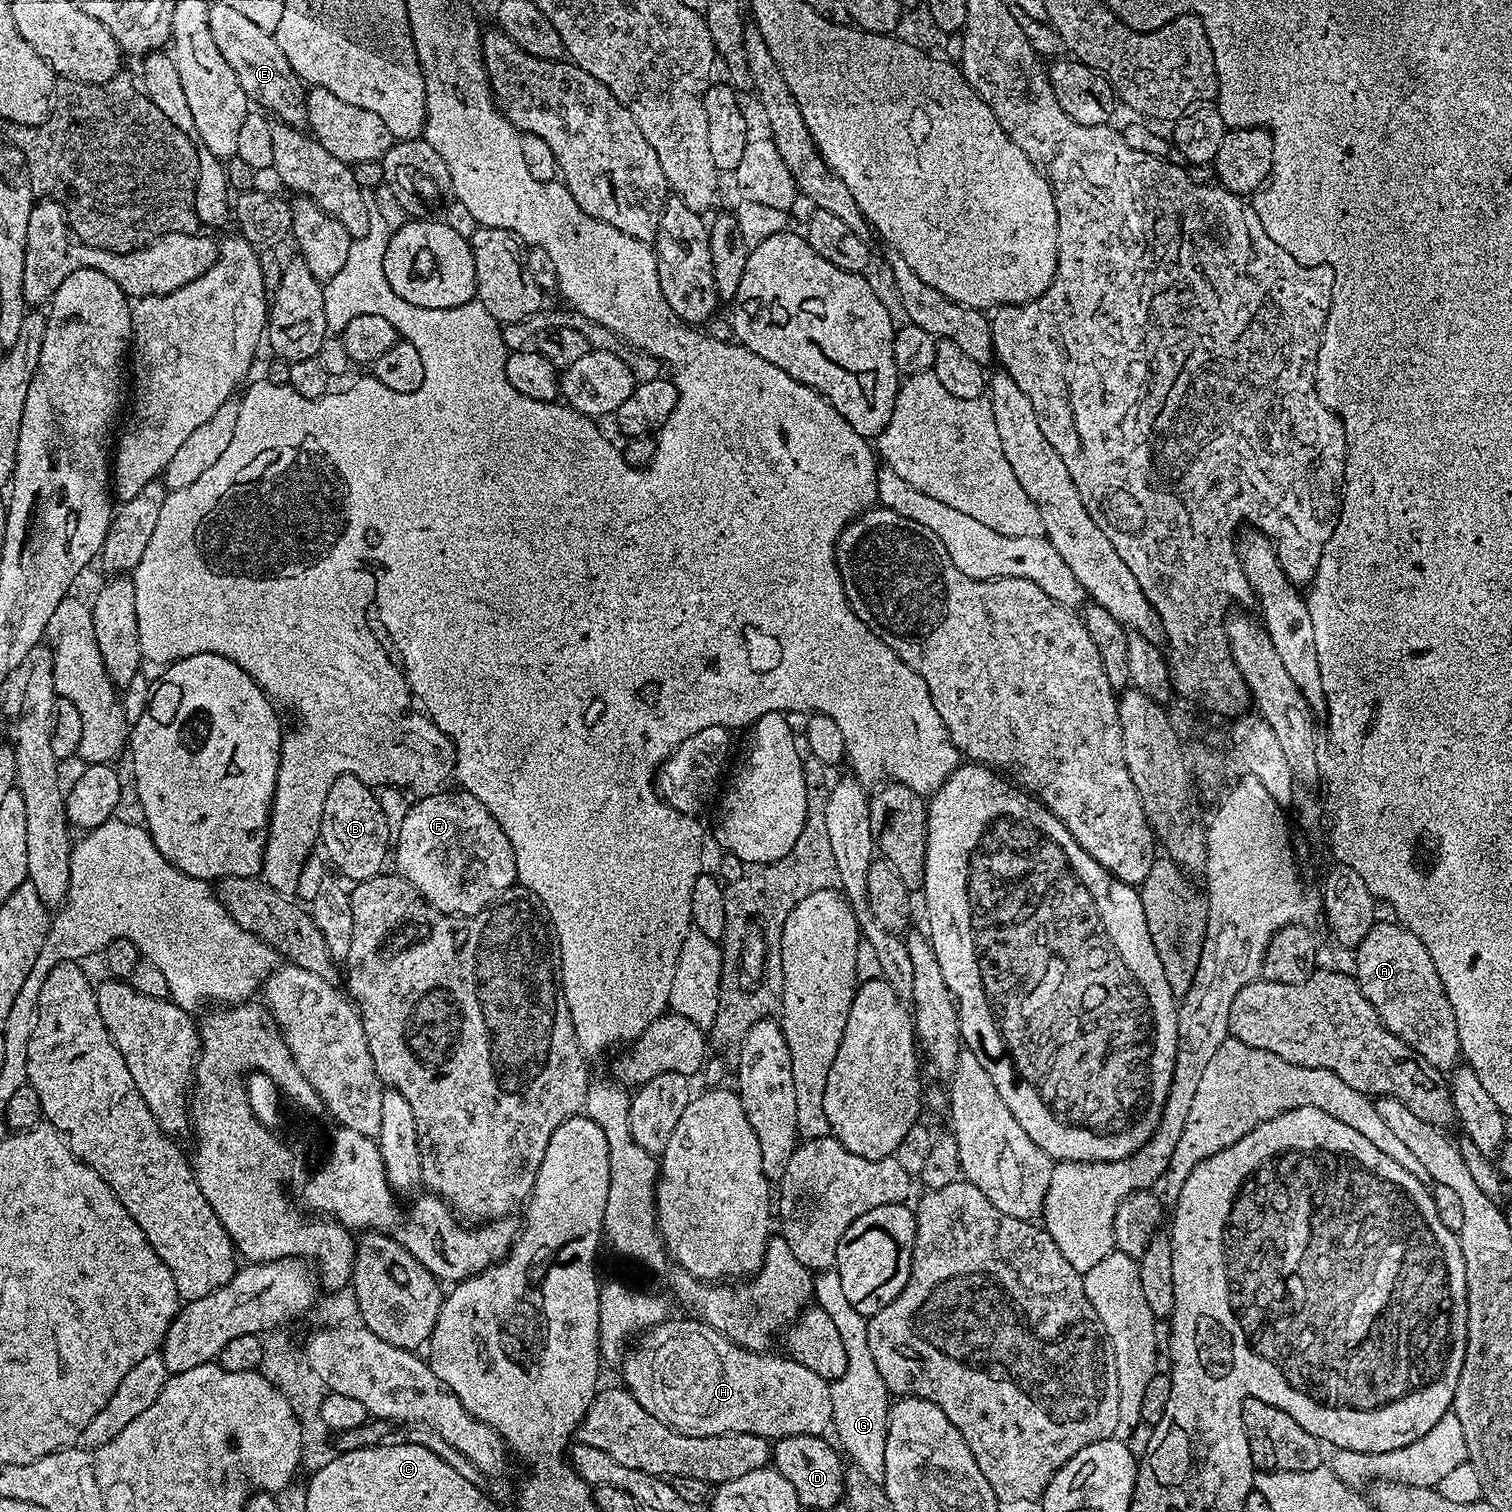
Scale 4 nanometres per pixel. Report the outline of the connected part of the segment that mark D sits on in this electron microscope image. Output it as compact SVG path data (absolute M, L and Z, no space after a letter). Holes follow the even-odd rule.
M789 1434L772 1444L771 1463L794 1486L801 1505L808 1508L832 1508L845 1499L845 1461L835 1447L827 1444L824 1436L797 1436ZM840 1456L841 1460L840 1461Z

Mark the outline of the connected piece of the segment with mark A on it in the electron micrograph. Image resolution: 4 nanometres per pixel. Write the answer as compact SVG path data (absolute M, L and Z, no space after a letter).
M1378 922L1374 924L1363 942L1354 950L1354 956L1356 956L1355 978L1367 1001L1380 1015L1380 1021L1399 1040L1405 1040L1417 1054L1426 1058L1426 1062L1430 1062L1430 1066L1434 1066L1439 1072L1451 1073L1461 1063L1462 1057L1460 1055L1460 1039L1456 1033L1454 1010L1450 1006L1448 995L1442 986L1442 978L1434 966L1434 958L1430 958L1429 951L1426 950L1422 941L1413 932L1401 927L1399 923L1391 923Z

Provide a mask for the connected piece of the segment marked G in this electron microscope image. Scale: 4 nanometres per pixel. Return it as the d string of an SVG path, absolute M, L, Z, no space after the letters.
M835 1270L815 1273L814 1300L826 1314L830 1314L830 1322L838 1326L838 1334L845 1350L844 1373L830 1384L835 1400L834 1432L836 1428L836 1436L841 1444L839 1447L846 1456L848 1451L847 1459L860 1468L866 1478L883 1481L890 1393L876 1365L877 1353L872 1352L872 1340L868 1337L869 1321L862 1314L858 1314L858 1310L854 1310L850 1302L846 1302L842 1278Z

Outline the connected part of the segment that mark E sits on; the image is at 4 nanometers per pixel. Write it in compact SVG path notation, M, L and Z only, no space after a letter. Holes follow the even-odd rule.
M213 3L208 10L210 34L222 58L226 58L230 70L238 77L238 86L257 109L271 114L289 129L300 128L309 123L306 112L306 85L286 62L286 54L278 46L275 35L264 25L254 22L251 15L233 10L230 6ZM273 112L273 113L272 113Z

